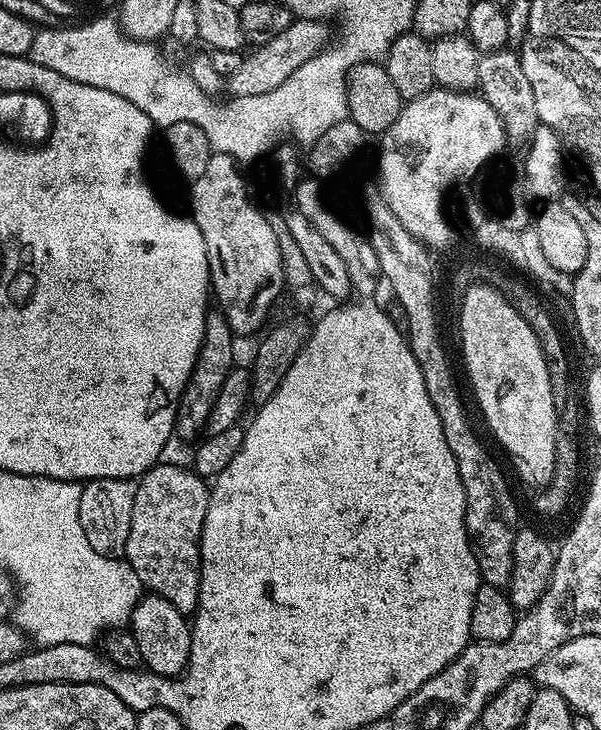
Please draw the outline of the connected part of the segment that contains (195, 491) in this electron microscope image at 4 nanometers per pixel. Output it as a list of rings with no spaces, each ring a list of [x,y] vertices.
[[[157,462],[139,477],[134,494],[134,514],[130,517],[130,538],[126,538],[123,559],[137,581],[149,593],[166,598],[174,610],[185,614],[195,613],[200,594],[200,535],[206,522],[210,488],[191,467],[179,468],[176,464]]]

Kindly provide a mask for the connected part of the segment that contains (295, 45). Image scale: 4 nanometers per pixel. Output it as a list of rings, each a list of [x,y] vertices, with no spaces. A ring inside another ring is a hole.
[[[320,18],[293,19],[292,25],[282,30],[282,34],[278,34],[270,42],[253,47],[252,53],[247,53],[243,57],[238,70],[234,70],[226,77],[227,91],[232,91],[231,95],[239,98],[241,96],[261,96],[282,86],[282,82],[286,82],[286,78],[294,74],[294,70],[298,70],[300,66],[310,62],[310,58],[314,58],[329,47],[328,28],[324,24],[327,23]]]

